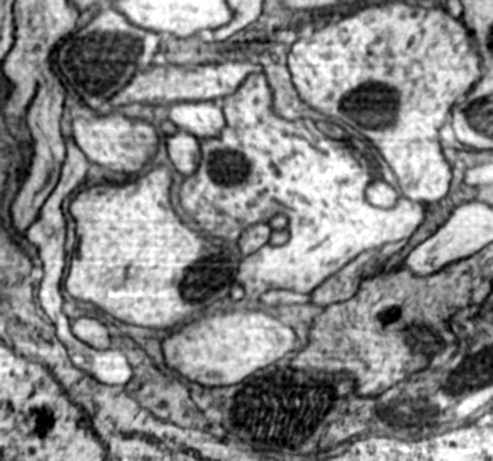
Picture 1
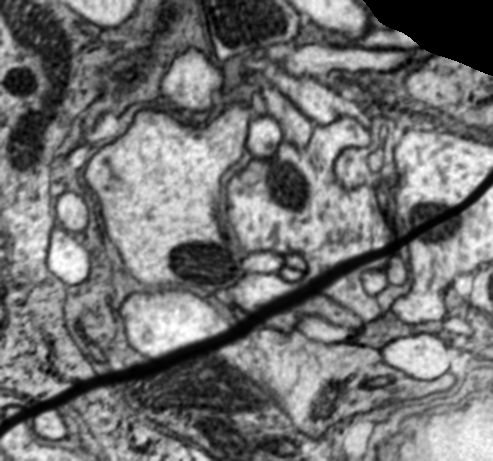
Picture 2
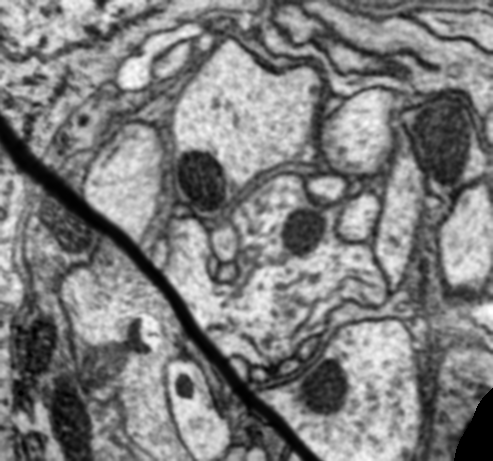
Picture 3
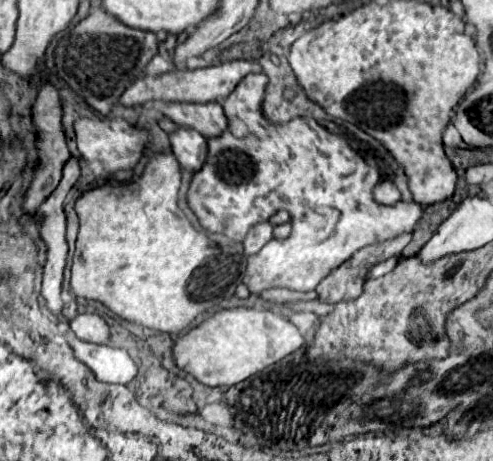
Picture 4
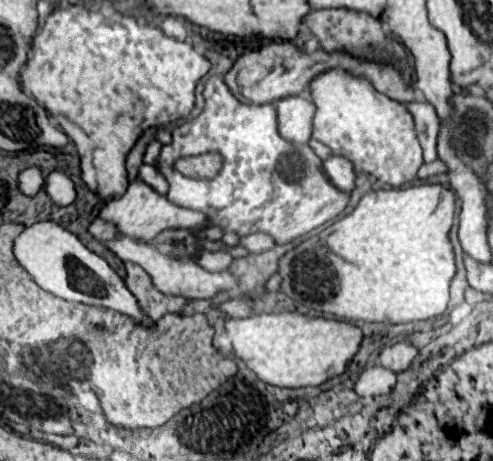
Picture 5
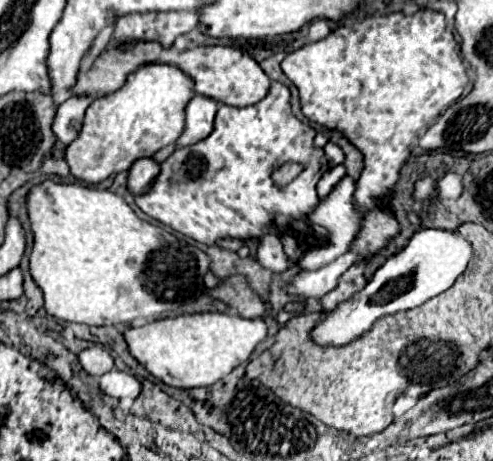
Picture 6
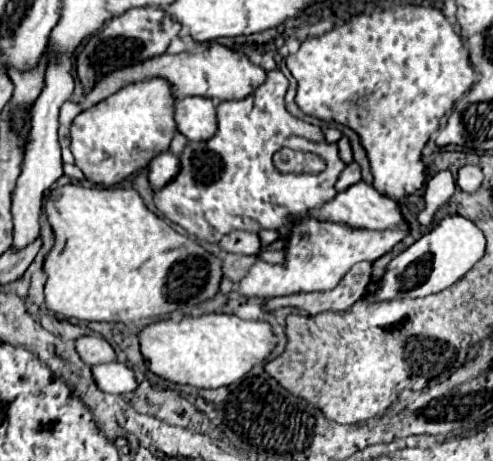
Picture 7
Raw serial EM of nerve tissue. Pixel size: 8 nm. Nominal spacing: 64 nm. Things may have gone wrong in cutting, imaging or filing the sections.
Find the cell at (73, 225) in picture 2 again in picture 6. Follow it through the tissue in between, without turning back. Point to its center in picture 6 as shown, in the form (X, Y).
(94, 360)

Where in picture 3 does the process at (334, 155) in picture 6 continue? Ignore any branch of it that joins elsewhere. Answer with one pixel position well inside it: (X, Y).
(291, 364)

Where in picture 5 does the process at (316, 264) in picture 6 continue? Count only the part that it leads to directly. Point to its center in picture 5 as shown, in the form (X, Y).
(140, 213)

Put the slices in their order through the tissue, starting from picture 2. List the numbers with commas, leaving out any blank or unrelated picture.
2, 4, 1, 3, 7, 5, 6

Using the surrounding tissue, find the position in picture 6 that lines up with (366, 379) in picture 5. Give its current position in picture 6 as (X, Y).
(126, 379)

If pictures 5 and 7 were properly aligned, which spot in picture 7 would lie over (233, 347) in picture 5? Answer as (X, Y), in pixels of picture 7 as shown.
(259, 347)

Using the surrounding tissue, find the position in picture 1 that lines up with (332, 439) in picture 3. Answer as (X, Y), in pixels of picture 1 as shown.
(414, 87)

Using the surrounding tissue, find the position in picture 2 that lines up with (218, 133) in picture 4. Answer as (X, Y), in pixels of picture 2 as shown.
(291, 143)

